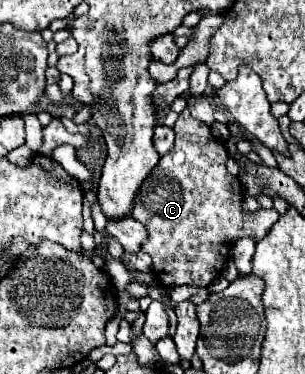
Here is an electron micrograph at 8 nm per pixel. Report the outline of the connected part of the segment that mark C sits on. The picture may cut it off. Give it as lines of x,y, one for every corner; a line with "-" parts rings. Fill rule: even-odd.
190,106
180,112
174,132
174,148
160,158
142,182
132,218
148,228
148,240
142,250
150,254
152,270
162,286
208,286
222,272
232,242
244,236
264,238
280,214
274,208
242,212
244,192
240,180
226,170
226,160
230,158
226,142
218,140
210,126
192,118

